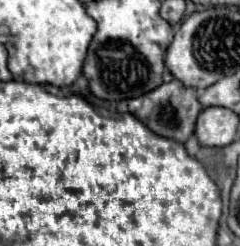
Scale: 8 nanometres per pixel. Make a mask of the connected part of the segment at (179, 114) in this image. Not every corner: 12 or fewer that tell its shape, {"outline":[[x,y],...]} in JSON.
{"outline":[[173,79],[119,103],[155,135],[187,143],[203,111]]}

